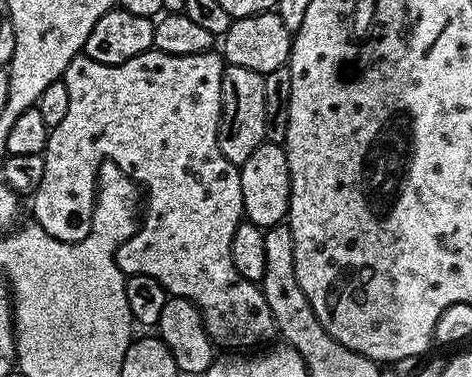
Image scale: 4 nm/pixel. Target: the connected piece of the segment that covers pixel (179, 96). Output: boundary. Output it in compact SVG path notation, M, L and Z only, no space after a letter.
M151 49L140 53L136 57L132 57L128 61L124 61L120 65L104 65L103 63L97 63L91 59L85 57L79 57L71 61L66 70L64 76L64 82L66 88L68 89L68 113L64 117L64 121L60 121L60 125L56 125L50 129L50 136L46 142L46 150L42 155L42 160L44 161L44 178L40 181L40 189L36 189L32 196L32 202L34 202L34 215L32 215L33 222L39 223L44 229L44 233L48 233L56 241L61 243L79 243L84 241L84 237L90 234L90 225L94 221L94 216L96 214L96 208L94 205L94 197L98 194L98 189L100 186L100 180L98 177L98 170L100 165L104 162L114 163L116 166L123 171L126 175L130 176L135 183L139 184L143 192L146 191L150 194L150 200L145 200L144 203L144 218L141 220L140 226L135 230L134 234L130 236L129 239L124 239L119 242L118 250L114 253L114 260L118 263L118 268L122 270L123 275L129 277L131 275L143 275L144 277L152 277L156 281L160 281L162 288L167 291L171 296L177 297L179 299L190 299L198 306L198 310L202 313L202 320L206 326L206 332L210 335L210 340L222 349L230 349L226 347L238 347L234 349L258 349L263 345L269 344L270 338L275 338L276 328L274 325L274 318L272 317L272 309L268 309L268 301L264 297L261 286L259 284L248 281L244 277L240 277L240 273L236 273L236 265L232 265L232 233L236 233L239 223L243 222L244 216L242 214L242 190L240 189L240 170L232 161L228 161L228 157L224 157L224 153L220 153L220 145L218 144L218 126L220 125L220 113L222 112L222 68L224 66L224 60L217 50L211 49L205 51L204 53L192 53L191 55L173 55L172 53L164 53L157 49Z

